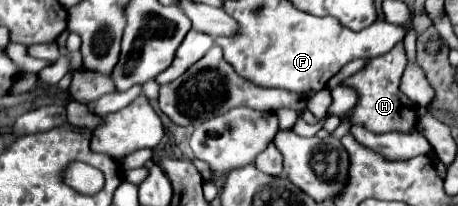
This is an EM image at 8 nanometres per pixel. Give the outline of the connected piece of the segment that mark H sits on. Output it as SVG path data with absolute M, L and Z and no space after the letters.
M396 43L392 51L386 55L370 59L360 71L344 79L342 83L346 87L352 87L360 99L356 103L356 109L348 111L344 119L348 119L352 125L354 123L364 123L368 131L414 131L416 127L416 103L410 101L402 91L400 91L400 79L408 67L408 57L404 51L404 43Z

